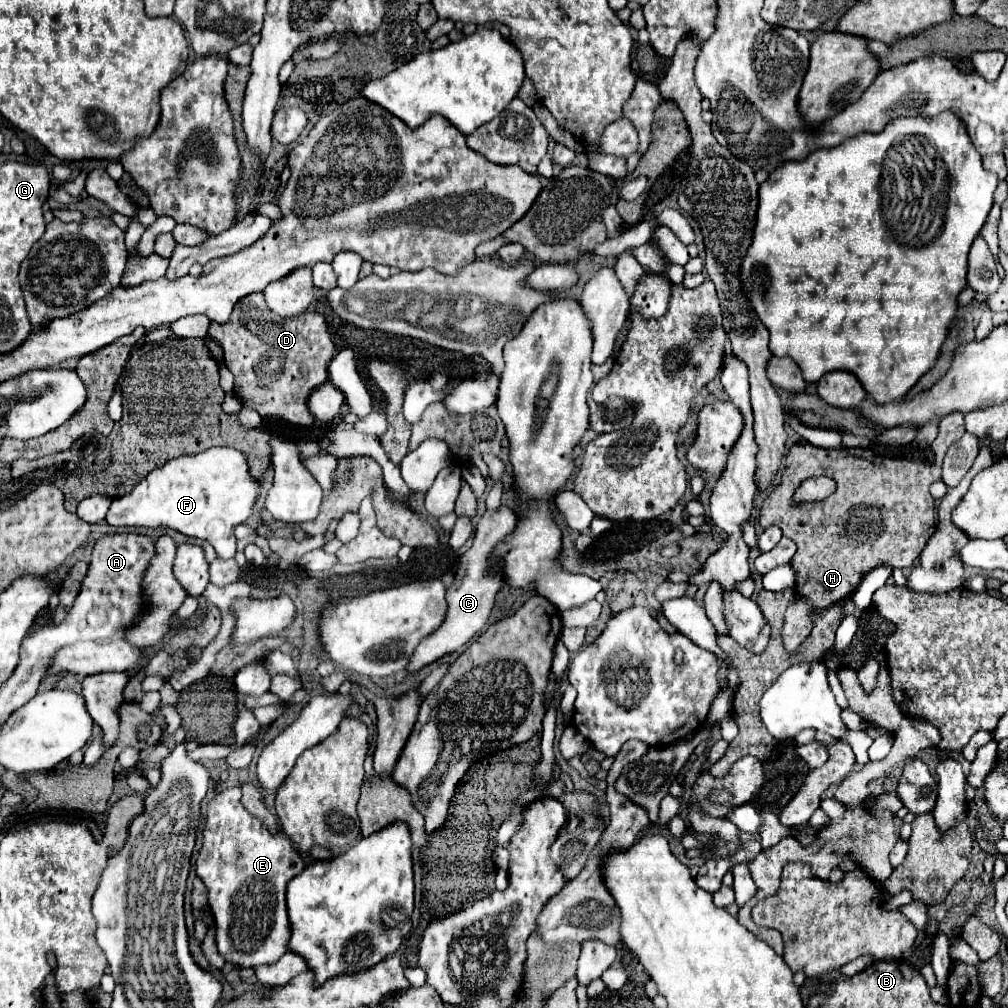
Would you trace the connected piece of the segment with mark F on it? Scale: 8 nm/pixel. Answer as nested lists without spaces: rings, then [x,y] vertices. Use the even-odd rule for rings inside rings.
[[[210,447],[196,455],[182,455],[170,459],[166,465],[148,473],[148,477],[142,479],[128,495],[116,497],[112,501],[110,511],[106,515],[106,523],[114,527],[148,527],[148,529],[170,527],[174,531],[182,531],[182,535],[186,537],[208,541],[214,547],[218,559],[230,559],[236,553],[234,529],[252,515],[252,507],[258,493],[260,485],[254,477],[250,477],[246,457],[240,451],[230,447]]]

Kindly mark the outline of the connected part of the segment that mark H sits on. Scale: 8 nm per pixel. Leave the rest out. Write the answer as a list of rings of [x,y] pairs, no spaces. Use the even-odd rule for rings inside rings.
[[[946,415],[938,429],[938,437],[930,445],[930,463],[920,459],[886,457],[862,447],[820,449],[806,441],[798,441],[790,447],[782,483],[768,495],[760,509],[760,525],[764,529],[776,523],[782,533],[798,545],[798,551],[790,561],[796,577],[798,599],[786,609],[782,627],[782,645],[790,655],[796,655],[804,639],[810,635],[810,623],[814,623],[810,611],[814,611],[814,607],[830,607],[830,603],[850,597],[862,577],[882,563],[906,569],[918,559],[936,530],[936,501],[929,488],[940,479],[946,449],[966,433],[964,415]],[[820,475],[836,481],[836,491],[830,499],[792,507],[792,493],[800,481]],[[834,541],[838,541],[838,545],[834,545]]]

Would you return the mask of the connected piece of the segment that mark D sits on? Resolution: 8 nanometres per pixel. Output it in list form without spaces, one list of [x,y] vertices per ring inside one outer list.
[[[252,293],[236,303],[226,325],[210,323],[208,335],[220,343],[224,351],[224,363],[234,375],[234,393],[244,405],[254,407],[260,417],[280,417],[294,425],[312,425],[314,415],[308,409],[310,391],[328,381],[328,363],[336,355],[336,347],[320,313],[306,311],[300,317],[280,319],[266,307],[262,293]]]

